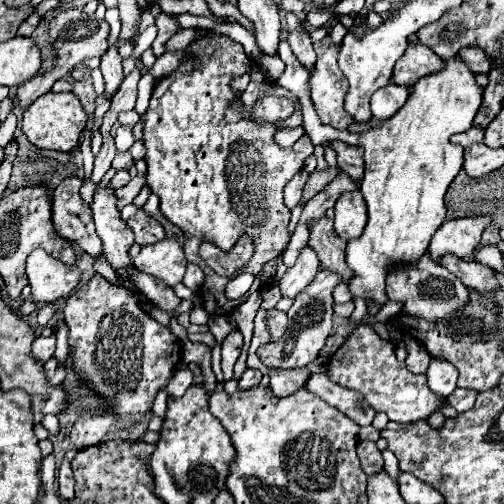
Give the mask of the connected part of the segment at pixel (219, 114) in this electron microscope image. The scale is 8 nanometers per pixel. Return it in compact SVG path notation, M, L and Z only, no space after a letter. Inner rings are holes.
M204 30L200 38L188 44L186 54L188 56L180 64L192 66L192 72L184 72L180 68L178 72L162 78L154 86L146 114L142 114L142 124L144 124L142 142L146 146L144 160L148 164L146 184L160 198L160 212L184 232L184 238L186 238L184 252L186 252L188 262L198 264L206 274L206 280L200 288L204 310L208 314L230 314L238 304L246 300L246 296L240 300L226 298L224 288L230 280L218 276L212 268L206 266L206 262L202 262L202 258L198 256L198 246L202 240L210 240L222 250L230 250L240 234L250 234L254 238L256 250L254 250L252 260L244 266L244 272L250 272L256 276L250 292L260 290L262 288L258 280L260 268L268 260L276 258L288 246L288 240L290 240L288 230L286 230L290 222L290 208L284 204L282 190L290 182L290 178L304 166L304 160L314 152L314 144L310 136L304 134L304 138L300 138L292 148L284 150L276 146L272 140L272 134L278 126L260 124L252 120L252 116L238 118L238 114L230 110L230 100L236 96L232 92L232 80L242 74L252 74L254 70L254 62L250 62L242 44L214 30Z

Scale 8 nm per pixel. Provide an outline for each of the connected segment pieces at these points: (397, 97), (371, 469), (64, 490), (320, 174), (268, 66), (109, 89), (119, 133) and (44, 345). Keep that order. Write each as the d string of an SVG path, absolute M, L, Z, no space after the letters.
M388 84L380 90L374 92L370 104L372 104L372 116L378 122L384 122L388 118L392 118L408 100L408 88L406 86L398 86L398 84Z
M360 442L358 444L358 458L362 462L362 468L368 476L374 476L384 468L382 452L376 448L374 442Z
M64 460L58 470L58 492L64 500L70 500L74 496L74 478L68 460Z
M328 166L326 170L316 170L310 174L306 186L304 186L304 192L302 192L302 198L300 198L300 204L304 204L306 200L310 200L314 194L318 194L326 184L330 184L336 176L340 174L340 168L336 166Z
M262 54L260 60L258 60L258 64L260 64L260 70L264 70L266 74L270 74L268 80L272 80L272 82L276 82L285 70L285 64L278 56Z
M110 46L108 52L102 56L100 60L100 70L104 74L106 80L106 96L114 96L124 80L124 72L122 72L122 58L116 50L116 46Z
M120 126L120 128L116 130L114 142L116 142L116 150L118 150L118 152L126 152L126 150L130 150L130 146L134 144L132 128L128 128L128 126Z
M38 336L34 342L32 342L32 356L36 356L36 360L40 360L42 364L52 358L56 350L56 338L50 336L50 338L44 338L44 336Z

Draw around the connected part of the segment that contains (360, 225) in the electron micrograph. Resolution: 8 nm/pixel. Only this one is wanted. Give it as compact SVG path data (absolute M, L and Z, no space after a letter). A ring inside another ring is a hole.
M360 190L344 192L334 206L334 230L342 240L358 238L366 226L368 212Z

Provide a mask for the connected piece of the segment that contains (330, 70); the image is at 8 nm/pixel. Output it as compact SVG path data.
M326 36L324 40L314 44L314 50L318 56L316 68L312 68L312 76L310 76L314 108L324 124L330 124L332 128L338 130L346 130L354 120L344 110L348 80L338 66L340 46L332 44L332 40Z

